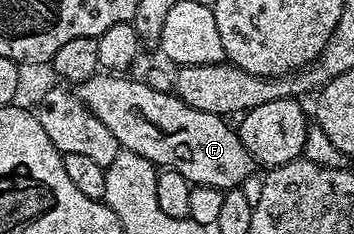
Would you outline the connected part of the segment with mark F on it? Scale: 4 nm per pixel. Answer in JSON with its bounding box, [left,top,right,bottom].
[76,72,256,192]

